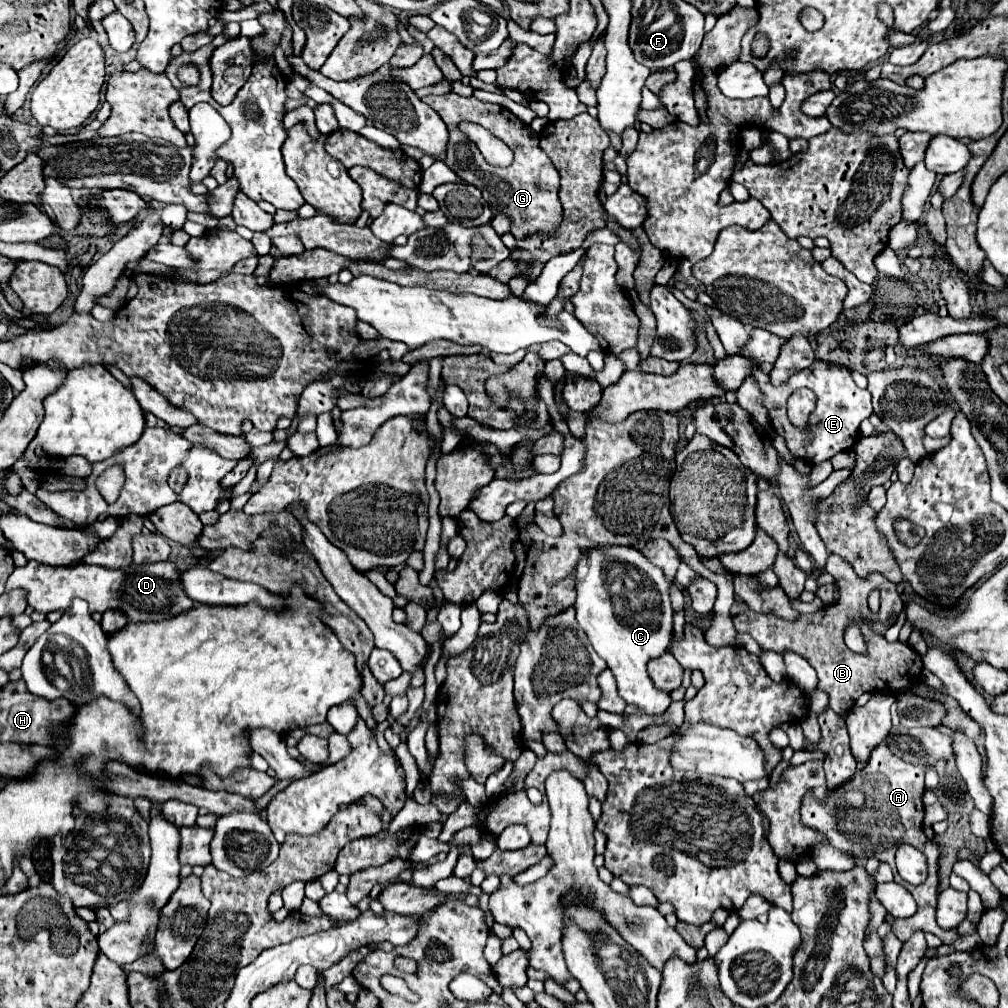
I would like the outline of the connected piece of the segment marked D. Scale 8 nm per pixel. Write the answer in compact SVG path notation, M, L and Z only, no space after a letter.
M29 561L23 567L15 567L15 571L9 575L5 591L15 589L23 589L27 595L27 603L39 613L67 611L71 599L79 597L89 603L91 611L103 613L107 609L121 609L133 623L161 621L193 607L193 601L185 595L179 583L179 571L171 561L161 561L153 565L129 565L125 569L107 569L97 565L49 567Z

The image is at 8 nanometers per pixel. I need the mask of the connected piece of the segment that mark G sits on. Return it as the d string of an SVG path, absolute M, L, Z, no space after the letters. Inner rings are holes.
M449 91L445 95L427 95L425 103L441 115L441 119L445 121L445 125L449 129L449 151L445 155L445 163L449 163L449 167L465 183L479 187L483 191L485 199L495 209L495 213L503 211L511 217L511 221L513 221L511 233L517 239L523 239L533 233L549 235L549 231L557 229L557 223L561 223L561 201L557 197L559 175L557 175L551 159L545 155L545 151L541 151L539 139L531 137L529 125L521 123L511 111L507 111L501 105L485 103L475 97L463 97L453 91ZM459 121L473 121L473 123L479 123L485 129L489 129L497 139L501 139L503 143L507 143L513 149L513 153L515 153L513 163L509 167L495 167L495 165L487 163L483 159L483 155L479 153L477 145L471 143L457 129Z

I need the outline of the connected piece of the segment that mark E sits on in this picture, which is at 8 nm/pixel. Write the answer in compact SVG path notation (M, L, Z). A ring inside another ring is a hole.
M817 359L817 361L813 361L811 367L795 373L789 379L789 383L785 383L781 387L771 387L767 383L765 373L759 371L759 369L755 369L751 375L755 375L761 391L765 393L765 407L769 409L769 417L771 417L771 425L773 425L775 433L785 437L787 447L791 449L793 455L803 457L811 465L817 465L817 463L837 455L839 451L851 449L855 445L857 437L859 437L859 423L873 413L869 391L859 389L855 385L855 381L851 377L851 369L845 367L845 365L827 363L827 361ZM801 387L809 387L817 395L817 407L810 417L813 431L807 435L799 433L787 419L787 399L791 397L793 391L797 391Z

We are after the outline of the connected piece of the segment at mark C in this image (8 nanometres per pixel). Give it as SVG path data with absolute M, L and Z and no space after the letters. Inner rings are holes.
M611 545L611 547L593 547L589 551L583 553L583 557L577 561L575 565L575 587L577 587L577 601L575 601L575 609L577 609L577 623L581 625L581 629L585 631L585 635L589 637L593 649L597 651L597 655L601 659L607 661L607 667L613 671L615 679L617 679L617 687L619 687L619 695L633 705L639 705L647 715L655 715L655 713L663 713L671 699L669 693L663 693L659 689L653 687L649 675L647 675L647 663L651 657L659 657L669 649L669 643L673 639L673 607L671 607L671 581L663 575L663 571L659 567L653 567L653 563L649 563L649 559L645 559L645 555L641 555L639 549L635 547L625 547L625 545ZM609 561L623 561L625 565L635 565L639 571L645 571L645 575L653 581L653 587L659 591L661 597L657 597L659 601L645 601L645 607L629 607L629 603L615 603L607 583L603 581L603 569L607 567Z

